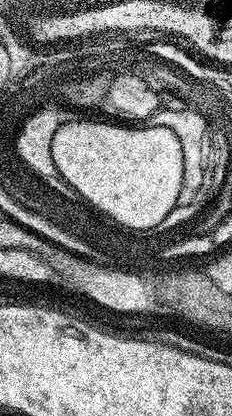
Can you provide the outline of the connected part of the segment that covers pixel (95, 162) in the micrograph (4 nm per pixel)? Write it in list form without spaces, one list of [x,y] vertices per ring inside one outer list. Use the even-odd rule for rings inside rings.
[[[96,119],[93,125],[72,125],[66,123],[58,129],[56,133],[56,165],[60,165],[60,169],[64,169],[64,178],[72,181],[82,190],[85,197],[93,197],[96,205],[102,206],[107,213],[112,213],[120,217],[120,221],[129,221],[138,225],[152,225],[152,221],[160,221],[160,217],[164,217],[164,213],[168,213],[168,209],[172,209],[172,203],[178,204],[178,190],[176,189],[176,140],[170,139],[169,133],[157,131],[156,128],[142,131],[139,127],[132,129],[128,125],[111,125],[103,119]]]

